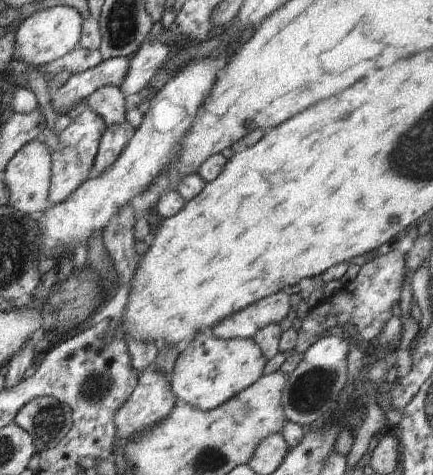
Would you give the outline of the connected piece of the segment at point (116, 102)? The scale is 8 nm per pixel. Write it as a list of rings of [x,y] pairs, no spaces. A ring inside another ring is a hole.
[[[107,85],[97,89],[88,99],[89,108],[100,115],[108,125],[122,125],[125,119],[125,99],[116,86]]]

